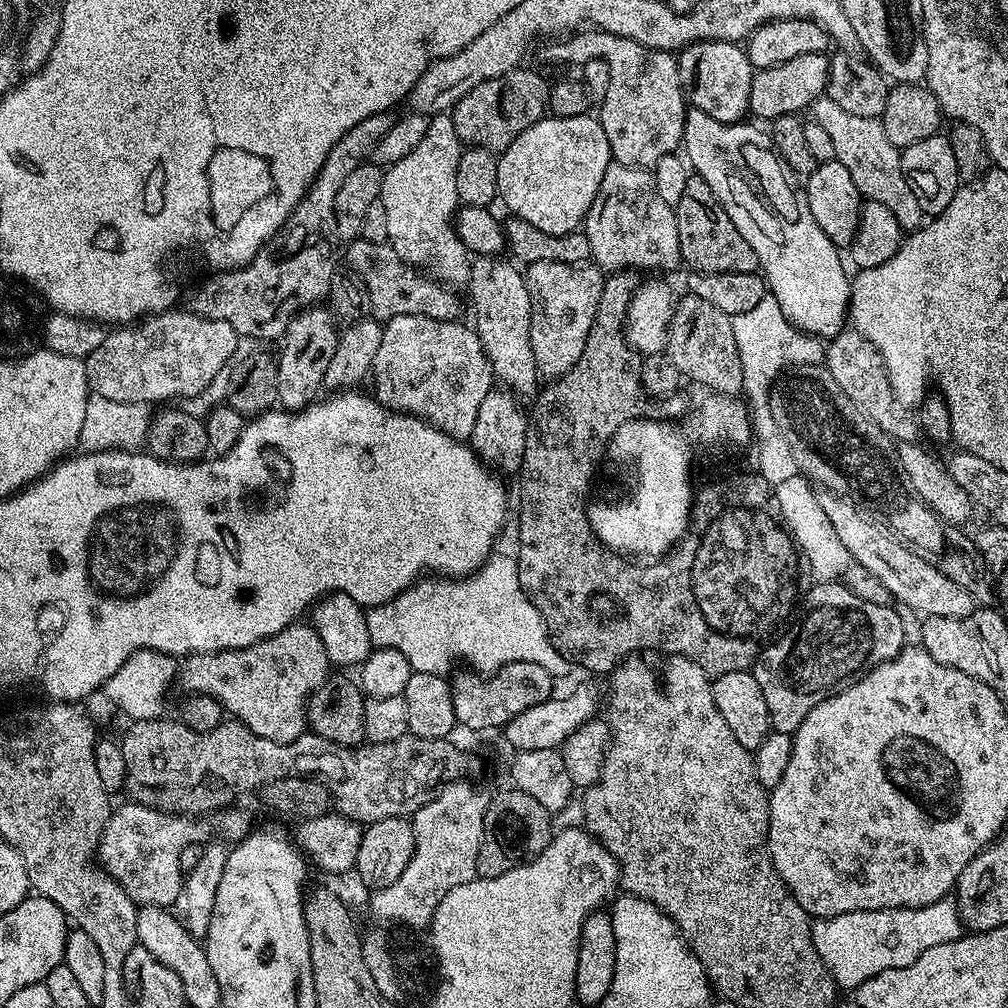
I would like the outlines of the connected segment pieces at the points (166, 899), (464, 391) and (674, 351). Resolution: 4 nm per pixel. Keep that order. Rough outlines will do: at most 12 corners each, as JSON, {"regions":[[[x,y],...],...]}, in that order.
{"regions":[[[113,807],[98,860],[137,904],[172,906],[203,819]],[[383,325],[379,404],[467,441],[492,367],[475,331]],[[684,294],[666,354],[685,381],[744,391],[732,317]]]}

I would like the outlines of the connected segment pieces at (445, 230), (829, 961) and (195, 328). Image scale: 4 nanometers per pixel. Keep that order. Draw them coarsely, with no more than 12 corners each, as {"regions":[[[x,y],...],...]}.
{"regions":[[[451,115],[385,169],[379,200],[398,258],[467,285],[454,223],[463,151]],[[952,898],[812,920],[840,990],[961,934]],[[191,310],[109,331],[89,389],[151,405],[203,393],[238,333]]]}

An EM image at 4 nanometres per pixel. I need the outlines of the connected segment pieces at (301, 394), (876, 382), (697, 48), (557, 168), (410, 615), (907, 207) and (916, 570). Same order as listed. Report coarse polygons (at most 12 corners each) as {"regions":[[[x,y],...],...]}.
{"regions":[[[309,306],[279,341],[279,407],[321,395],[338,321]],[[861,332],[826,344],[834,382],[889,437],[917,439],[882,354]],[[703,40],[678,59],[691,107],[749,115],[754,69],[739,43]],[[545,115],[497,159],[498,200],[565,236],[613,163],[595,115]],[[512,554],[367,609],[373,649],[444,676],[569,671]],[[827,94],[810,116],[834,142],[864,200],[901,228],[926,213],[879,119],[849,114]],[[851,500],[822,510],[855,563],[921,617],[966,618],[978,601]]]}

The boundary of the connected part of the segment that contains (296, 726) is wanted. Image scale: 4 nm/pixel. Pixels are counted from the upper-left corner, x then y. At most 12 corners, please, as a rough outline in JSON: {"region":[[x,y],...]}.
{"region":[[297,622],[183,657],[178,684],[270,742],[305,735],[329,679]]}

